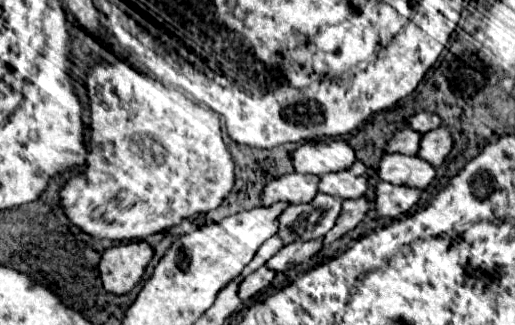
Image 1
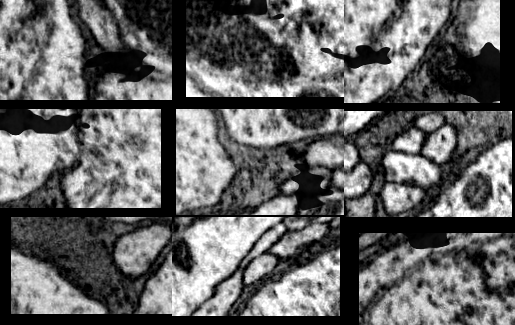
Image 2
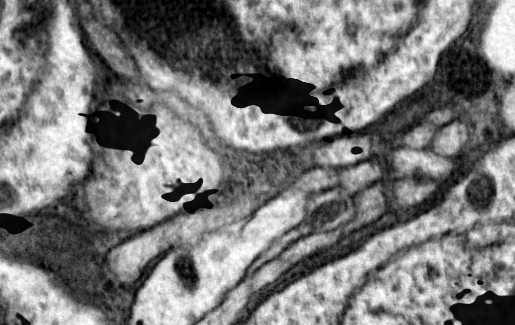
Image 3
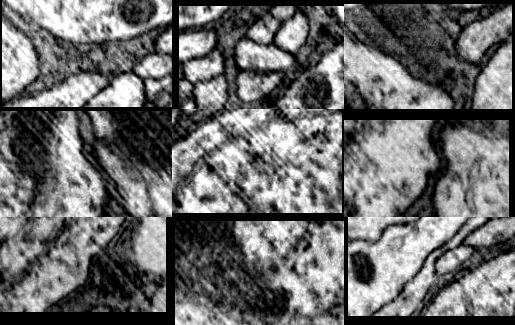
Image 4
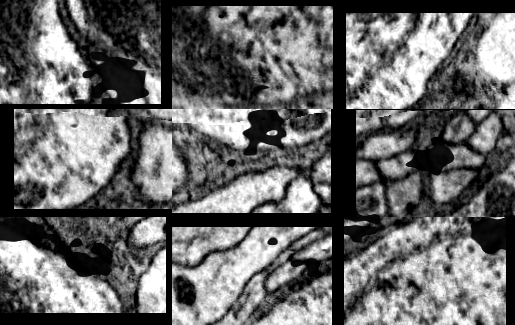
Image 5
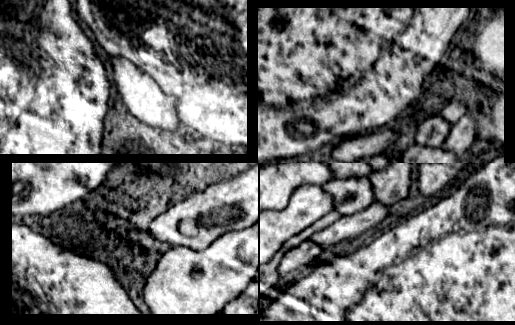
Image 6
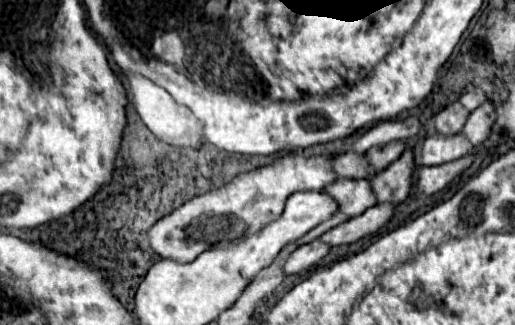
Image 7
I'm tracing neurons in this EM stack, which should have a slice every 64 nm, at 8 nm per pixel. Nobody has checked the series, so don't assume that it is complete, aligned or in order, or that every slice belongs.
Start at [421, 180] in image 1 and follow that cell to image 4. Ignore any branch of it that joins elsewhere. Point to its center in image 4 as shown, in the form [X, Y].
[249, 56]

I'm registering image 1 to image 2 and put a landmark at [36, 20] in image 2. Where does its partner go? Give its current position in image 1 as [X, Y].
[37, 29]

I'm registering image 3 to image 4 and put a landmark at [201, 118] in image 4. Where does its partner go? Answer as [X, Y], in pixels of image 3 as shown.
[375, 231]

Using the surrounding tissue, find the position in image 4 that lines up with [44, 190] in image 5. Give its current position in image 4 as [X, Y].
[358, 210]

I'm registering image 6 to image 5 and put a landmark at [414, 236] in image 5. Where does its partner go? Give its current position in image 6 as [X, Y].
[416, 232]

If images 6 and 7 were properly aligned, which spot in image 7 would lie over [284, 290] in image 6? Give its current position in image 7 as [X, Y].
[282, 294]

